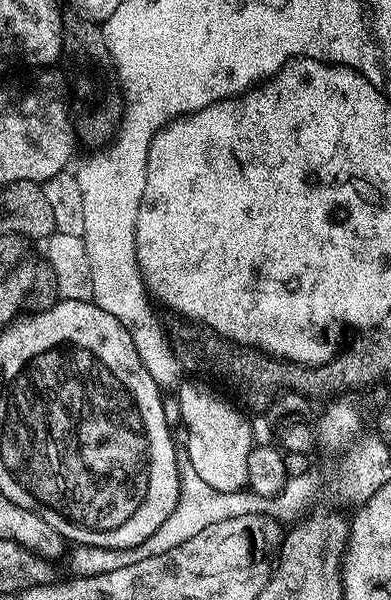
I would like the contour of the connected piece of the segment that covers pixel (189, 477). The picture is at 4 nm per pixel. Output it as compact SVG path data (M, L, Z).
M190 463L181 465L182 490L178 496L176 510L172 512L156 530L144 542L140 542L131 548L90 548L87 544L79 544L71 547L68 552L70 569L76 576L95 576L96 574L108 574L108 570L120 570L124 566L132 566L136 562L141 562L144 558L152 558L152 554L165 554L167 550L172 550L176 546L188 542L195 534L200 534L200 530L205 530L207 526L213 526L216 522L224 522L228 518L240 518L238 512L234 512L234 500L230 500L230 490L225 488L213 488L208 486L208 482L203 482L200 474L192 470Z

